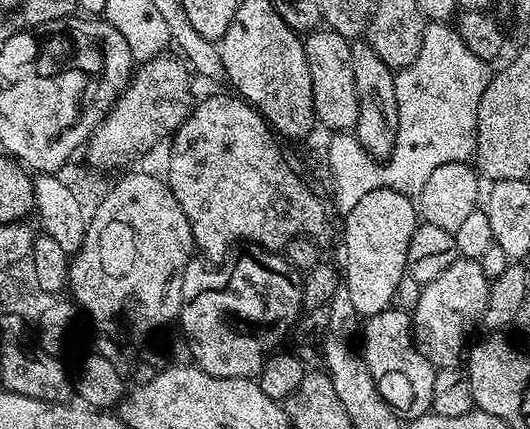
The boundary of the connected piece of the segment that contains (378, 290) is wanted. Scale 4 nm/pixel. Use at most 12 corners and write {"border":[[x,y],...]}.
{"border":[[376,189],[345,220],[343,287],[361,319],[393,305],[419,224]]}

